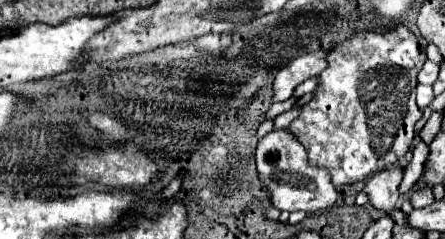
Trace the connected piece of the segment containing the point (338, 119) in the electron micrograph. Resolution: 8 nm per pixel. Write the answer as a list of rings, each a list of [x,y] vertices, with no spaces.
[[[403,25],[385,35],[359,33],[353,39],[339,43],[327,55],[329,67],[319,75],[315,97],[303,105],[301,115],[289,125],[289,129],[293,129],[295,137],[305,145],[309,163],[325,167],[331,173],[335,187],[365,181],[373,173],[395,165],[409,151],[415,137],[415,123],[421,119],[421,111],[415,103],[415,87],[417,73],[425,59],[425,49],[419,39]]]

